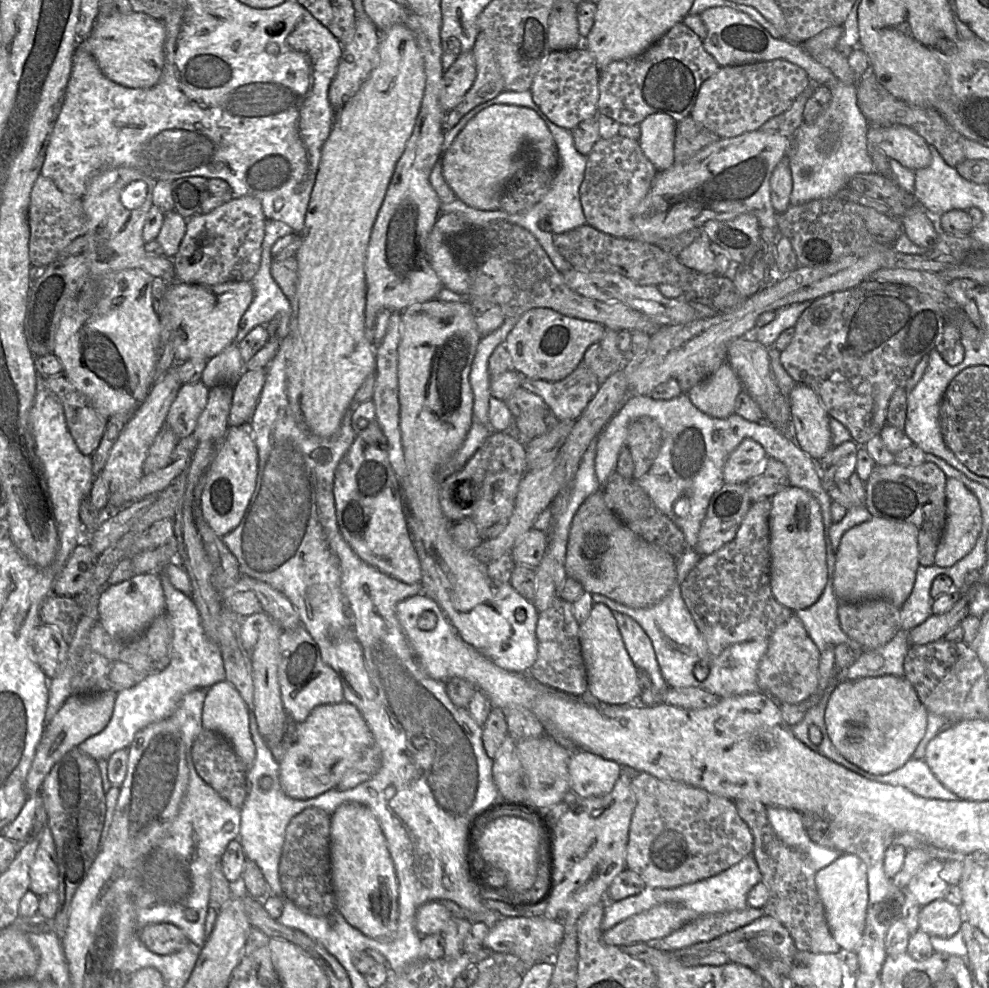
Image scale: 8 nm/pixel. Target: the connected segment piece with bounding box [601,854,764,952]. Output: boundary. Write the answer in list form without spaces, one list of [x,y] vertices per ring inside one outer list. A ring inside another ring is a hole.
[[[751,854],[722,872],[692,884],[668,889],[645,887],[639,894],[616,902],[608,902],[604,907],[601,929],[602,931],[609,930],[630,916],[660,904],[673,903],[690,909],[696,914],[696,918],[667,937],[650,940],[646,944],[652,948],[672,952],[699,942],[710,942],[742,928],[764,915],[763,908],[752,908],[747,905],[749,891],[761,879],[761,872]]]

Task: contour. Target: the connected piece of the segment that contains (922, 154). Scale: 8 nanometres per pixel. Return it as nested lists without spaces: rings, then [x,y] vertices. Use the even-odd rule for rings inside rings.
[[[892,125],[885,128],[880,147],[889,159],[896,160],[914,172],[931,163],[929,145],[907,126]]]

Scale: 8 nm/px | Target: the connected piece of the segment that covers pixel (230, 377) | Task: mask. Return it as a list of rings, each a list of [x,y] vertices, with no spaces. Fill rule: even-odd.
[[[233,343],[208,360],[201,381],[209,388],[222,384],[235,387],[245,370],[240,349]]]

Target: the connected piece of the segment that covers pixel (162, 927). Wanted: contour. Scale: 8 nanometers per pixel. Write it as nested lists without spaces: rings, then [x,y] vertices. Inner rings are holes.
[[[158,923],[138,928],[136,936],[152,952],[167,955],[178,952],[190,941],[175,925]]]

